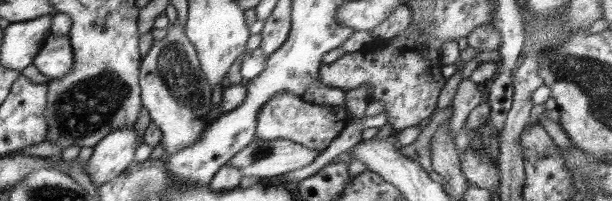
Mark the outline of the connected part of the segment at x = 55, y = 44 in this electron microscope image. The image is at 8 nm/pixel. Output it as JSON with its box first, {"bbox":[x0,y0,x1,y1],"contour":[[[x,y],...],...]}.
{"bbox":[32,33,74,79],"contour":[[[49,33],[32,64],[48,78],[59,79],[72,70],[73,62],[74,55],[69,36]]]}

